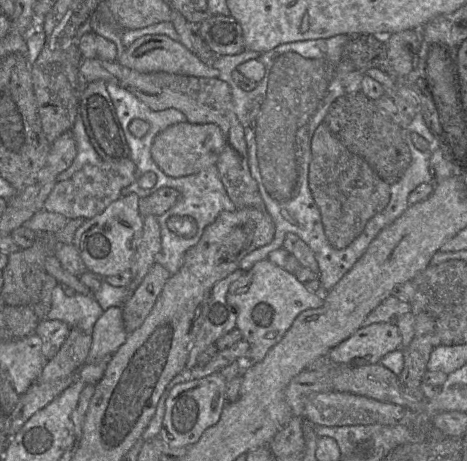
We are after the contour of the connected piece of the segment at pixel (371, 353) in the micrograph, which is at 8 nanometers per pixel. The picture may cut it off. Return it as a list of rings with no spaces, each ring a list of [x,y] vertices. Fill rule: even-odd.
[[[378,322],[361,326],[326,356],[334,365],[375,365],[388,353],[401,348],[401,334],[395,323]]]

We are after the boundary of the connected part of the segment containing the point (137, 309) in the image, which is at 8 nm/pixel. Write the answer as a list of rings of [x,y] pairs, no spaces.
[[[155,263],[141,284],[130,292],[123,305],[126,330],[131,333],[138,329],[152,311],[171,273],[160,263]]]

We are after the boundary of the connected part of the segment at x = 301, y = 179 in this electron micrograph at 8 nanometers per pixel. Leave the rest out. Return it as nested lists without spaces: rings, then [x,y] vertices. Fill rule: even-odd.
[[[340,34],[326,39],[282,44],[265,53],[245,50],[235,55],[217,56],[211,64],[220,72],[218,79],[230,86],[234,111],[244,129],[250,171],[276,229],[273,240],[246,255],[238,270],[248,271],[258,261],[268,259],[269,253],[281,248],[286,234],[291,232],[299,236],[314,253],[320,269],[322,295],[331,290],[353,267],[378,233],[407,210],[410,193],[420,184],[432,182],[431,151],[418,150],[411,135],[403,130],[403,138],[410,148],[412,160],[404,176],[391,185],[389,203],[367,222],[361,234],[347,247],[337,249],[329,242],[320,209],[309,186],[311,140],[317,127],[324,122],[331,104],[347,94],[342,80],[348,73],[355,71],[355,67],[344,56],[344,47],[351,39],[351,36]],[[252,59],[262,62],[265,75],[254,90],[246,92],[234,81],[232,72],[240,64]]]

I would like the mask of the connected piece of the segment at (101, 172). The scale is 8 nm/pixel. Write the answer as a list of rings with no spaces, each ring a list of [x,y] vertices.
[[[131,158],[115,163],[103,162],[101,165],[87,164],[68,180],[56,183],[45,200],[43,209],[61,214],[68,220],[91,219],[122,196],[122,190],[134,182],[135,172],[136,166]]]

